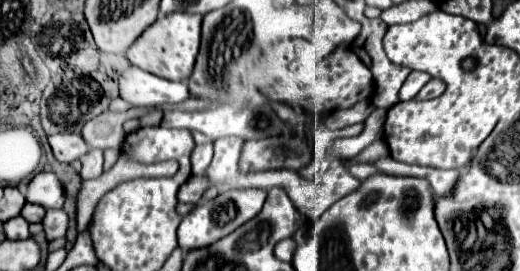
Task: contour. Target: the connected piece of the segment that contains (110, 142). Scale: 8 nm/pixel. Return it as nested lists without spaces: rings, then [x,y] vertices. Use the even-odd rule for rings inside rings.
[[[105,111],[103,115],[91,119],[85,127],[83,127],[83,139],[87,141],[89,147],[95,149],[121,149],[125,133],[123,133],[123,123],[127,119],[133,119],[135,113],[113,113],[113,111]]]

